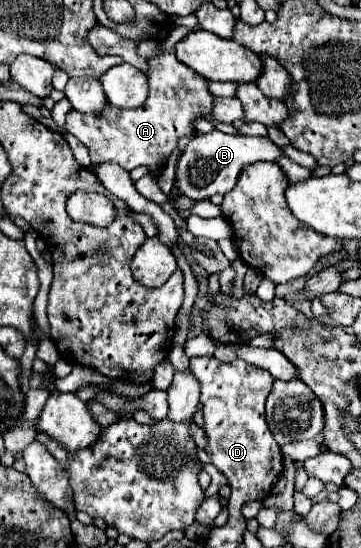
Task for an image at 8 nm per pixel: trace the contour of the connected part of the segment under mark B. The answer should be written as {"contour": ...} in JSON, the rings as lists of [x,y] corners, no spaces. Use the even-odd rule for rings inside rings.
{"contour":[[[211,131],[205,135],[195,135],[187,147],[181,153],[179,165],[177,165],[177,187],[181,189],[181,193],[193,201],[201,201],[201,199],[209,199],[211,195],[219,193],[225,195],[229,193],[241,171],[247,165],[253,165],[257,161],[279,161],[283,155],[283,149],[277,147],[269,137],[251,137],[251,135],[225,135],[221,131]]]}

